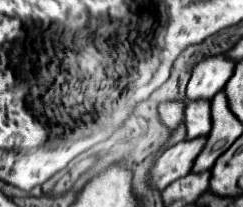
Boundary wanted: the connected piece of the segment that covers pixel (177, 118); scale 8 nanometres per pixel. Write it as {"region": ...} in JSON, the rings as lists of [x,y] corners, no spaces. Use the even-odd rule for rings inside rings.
{"region":[[[163,102],[159,104],[159,118],[169,128],[175,130],[183,120],[183,102]]]}

